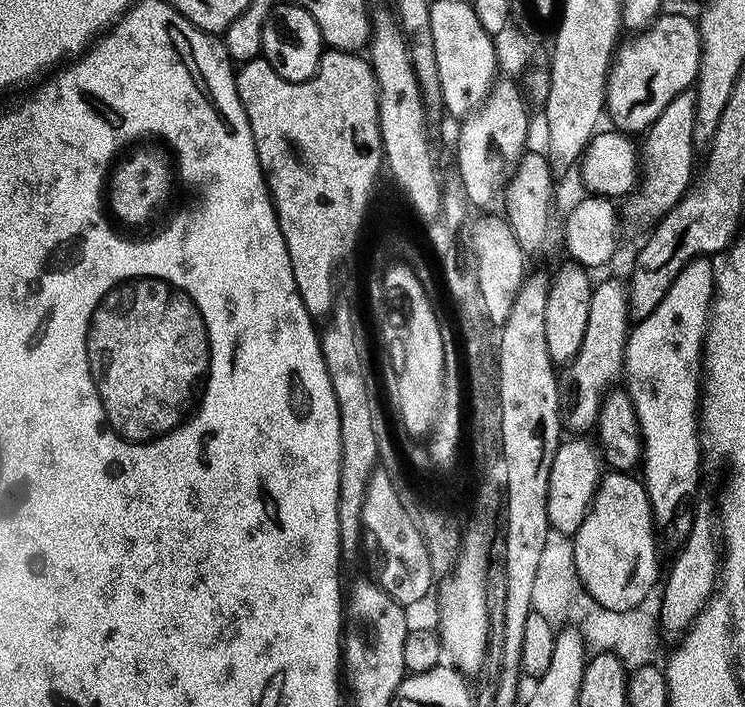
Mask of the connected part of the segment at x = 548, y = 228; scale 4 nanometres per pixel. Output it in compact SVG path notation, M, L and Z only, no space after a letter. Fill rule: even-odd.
M525 151L521 156L516 171L509 177L508 183L502 193L502 204L508 213L506 219L517 239L518 246L524 251L525 257L542 256L552 252L562 244L562 228L552 217L554 213L553 189L554 173L544 154Z

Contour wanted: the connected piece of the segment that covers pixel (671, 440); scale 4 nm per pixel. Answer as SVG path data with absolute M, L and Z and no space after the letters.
M707 255L693 256L654 312L631 325L624 347L622 380L634 402L644 439L642 479L652 507L652 523L657 533L675 546L683 545L692 529L696 483L700 480L700 351L706 348L704 334L715 291L713 261Z

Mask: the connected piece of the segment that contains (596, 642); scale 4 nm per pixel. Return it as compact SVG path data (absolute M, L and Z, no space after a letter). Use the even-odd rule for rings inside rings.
M656 585L650 588L646 598L626 611L592 610L580 624L584 636L585 645L593 653L612 652L627 664L629 669L635 670L655 661L655 654L660 639L660 616L662 608L663 587Z

